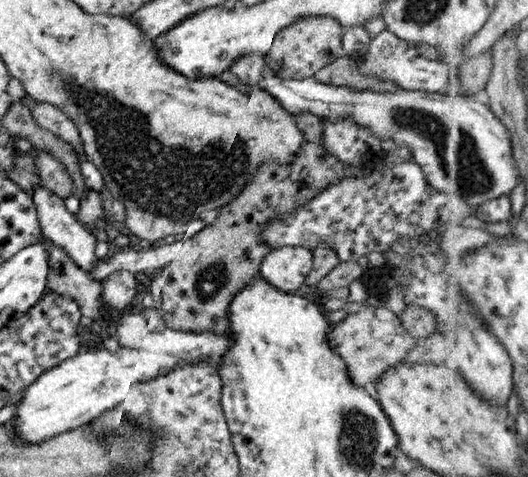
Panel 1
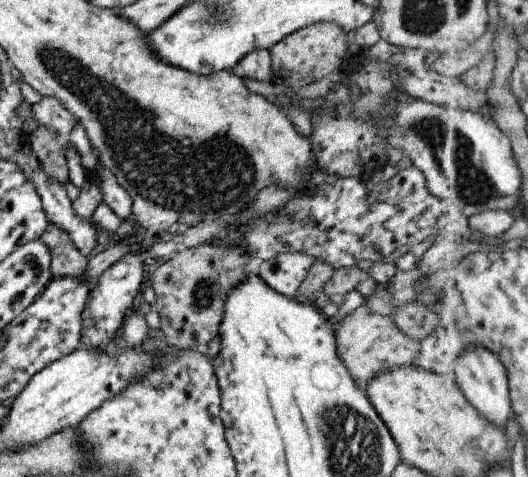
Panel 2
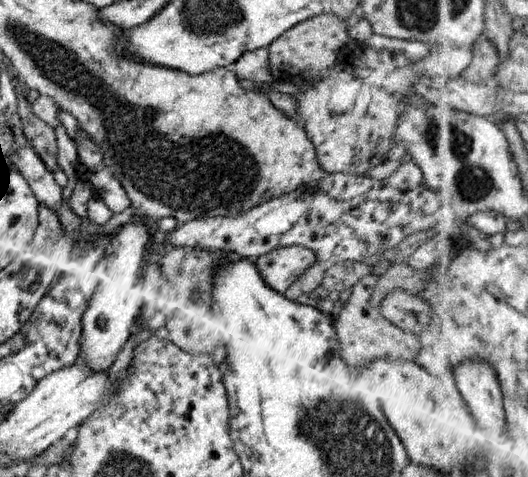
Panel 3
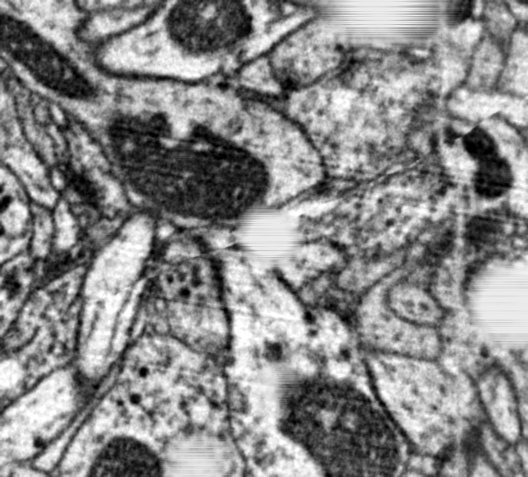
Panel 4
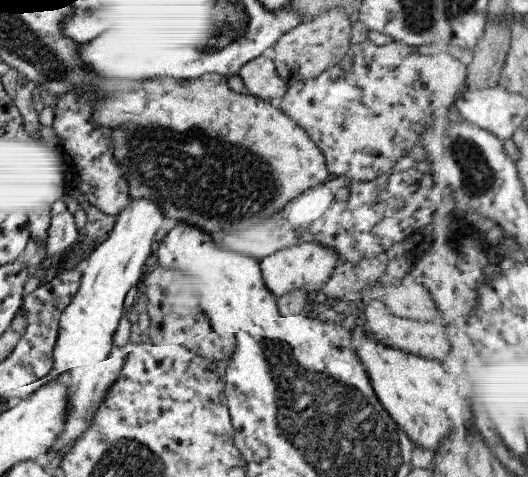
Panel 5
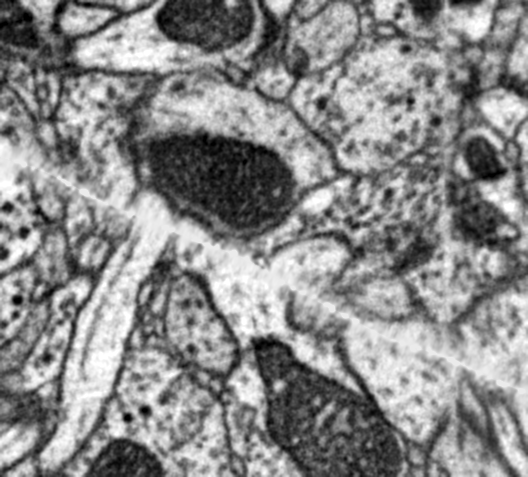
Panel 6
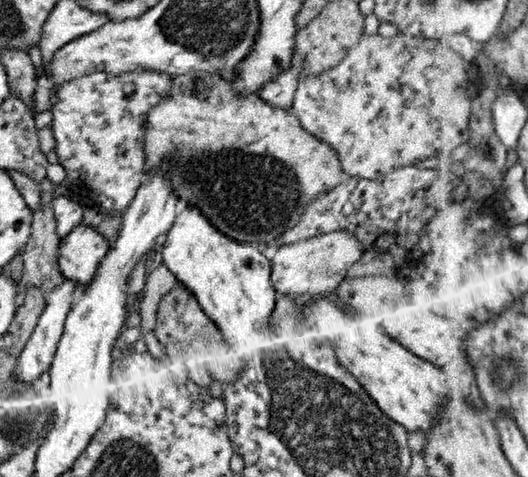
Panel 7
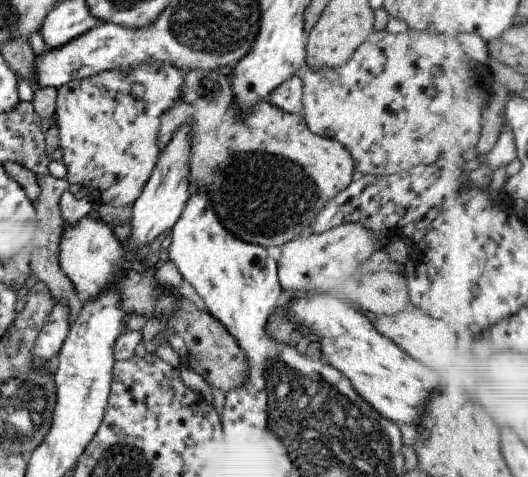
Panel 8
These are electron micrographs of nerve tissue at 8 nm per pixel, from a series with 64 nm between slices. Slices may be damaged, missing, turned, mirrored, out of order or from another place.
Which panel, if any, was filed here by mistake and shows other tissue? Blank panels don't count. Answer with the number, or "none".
none

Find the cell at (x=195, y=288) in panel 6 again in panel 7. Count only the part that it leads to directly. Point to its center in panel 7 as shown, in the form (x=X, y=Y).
(x=190, y=337)

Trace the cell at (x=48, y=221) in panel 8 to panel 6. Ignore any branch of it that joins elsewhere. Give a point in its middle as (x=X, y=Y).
(x=53, y=268)

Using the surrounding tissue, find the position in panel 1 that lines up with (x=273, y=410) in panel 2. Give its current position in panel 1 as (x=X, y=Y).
(x=276, y=402)

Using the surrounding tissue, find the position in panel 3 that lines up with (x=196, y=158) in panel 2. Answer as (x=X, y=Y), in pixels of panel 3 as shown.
(x=190, y=155)

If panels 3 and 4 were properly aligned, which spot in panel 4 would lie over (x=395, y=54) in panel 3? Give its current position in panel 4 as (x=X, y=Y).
(x=393, y=61)

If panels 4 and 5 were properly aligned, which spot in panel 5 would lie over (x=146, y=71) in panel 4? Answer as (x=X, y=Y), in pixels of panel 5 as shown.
(x=144, y=69)

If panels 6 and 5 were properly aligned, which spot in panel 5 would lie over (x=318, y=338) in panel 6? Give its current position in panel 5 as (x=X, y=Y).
(x=322, y=335)

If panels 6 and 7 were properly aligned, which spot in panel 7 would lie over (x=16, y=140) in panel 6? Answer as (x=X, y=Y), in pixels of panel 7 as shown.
(x=16, y=141)

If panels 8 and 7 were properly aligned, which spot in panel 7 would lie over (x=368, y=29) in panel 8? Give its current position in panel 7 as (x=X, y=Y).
(x=362, y=30)

